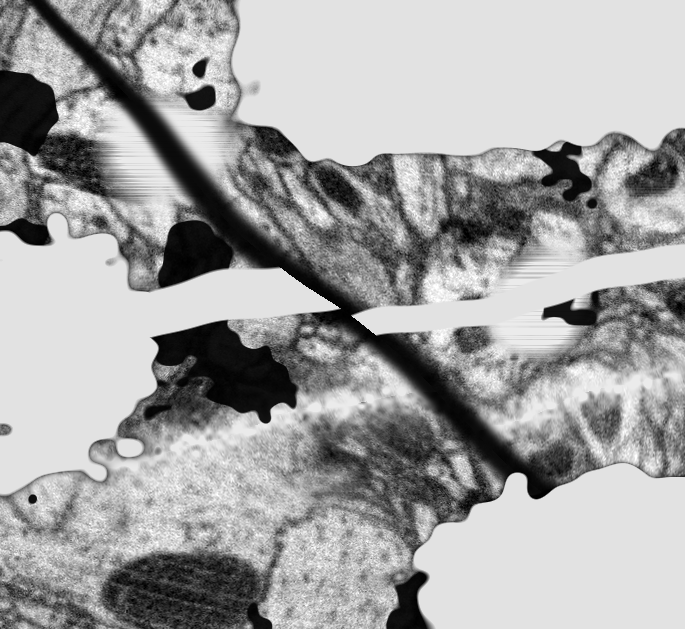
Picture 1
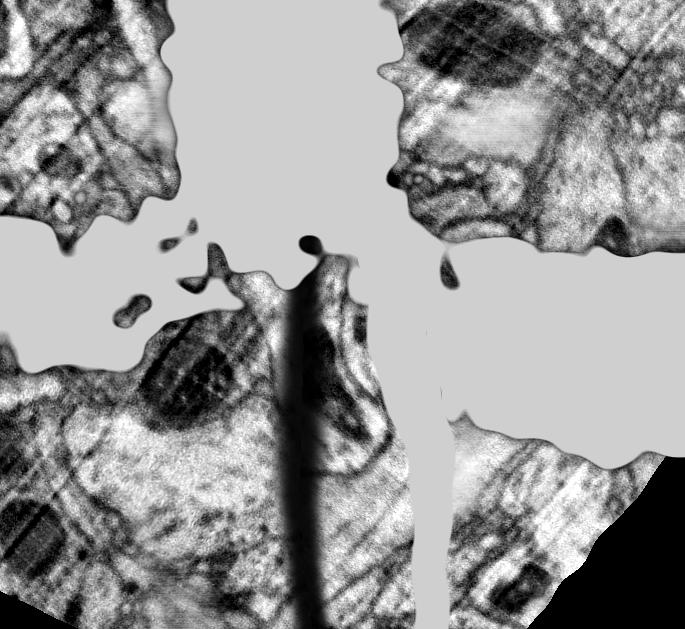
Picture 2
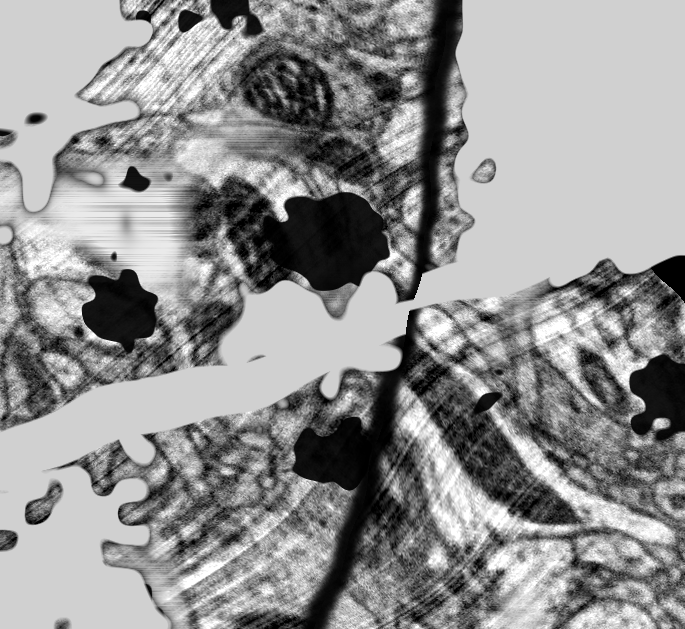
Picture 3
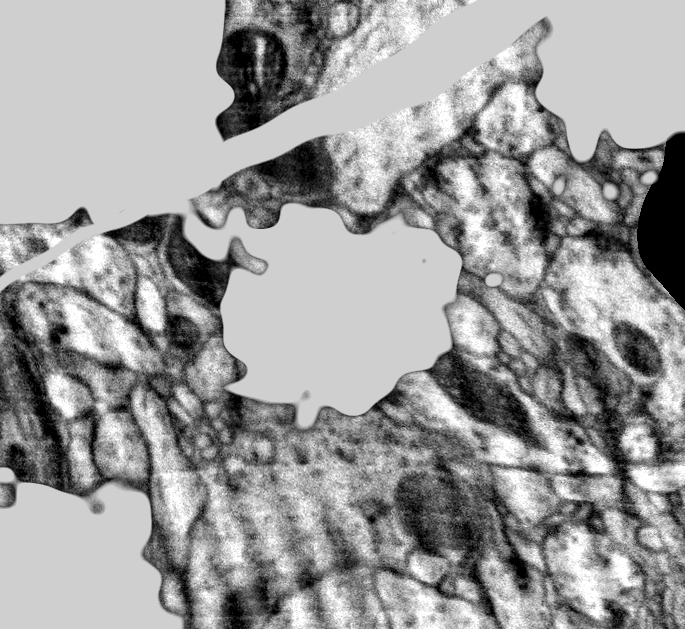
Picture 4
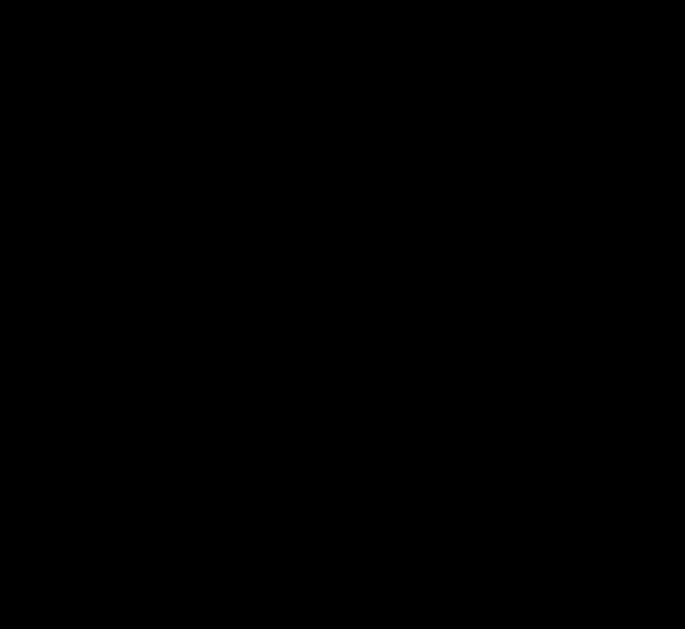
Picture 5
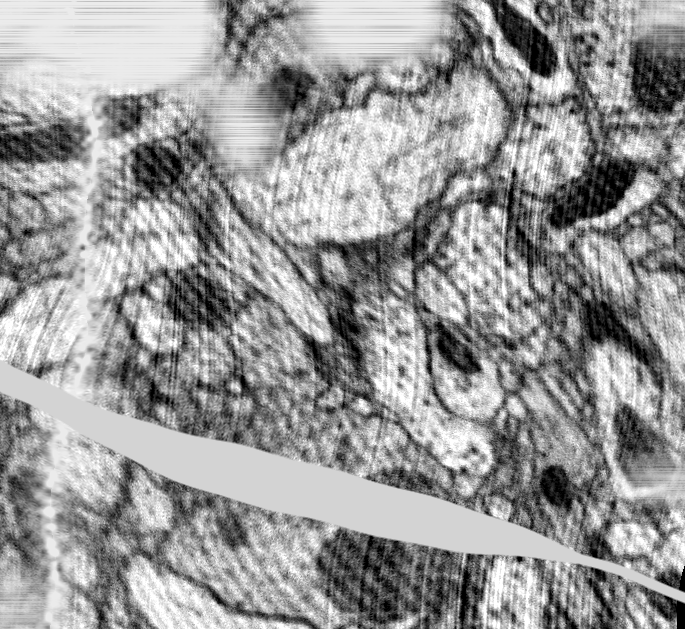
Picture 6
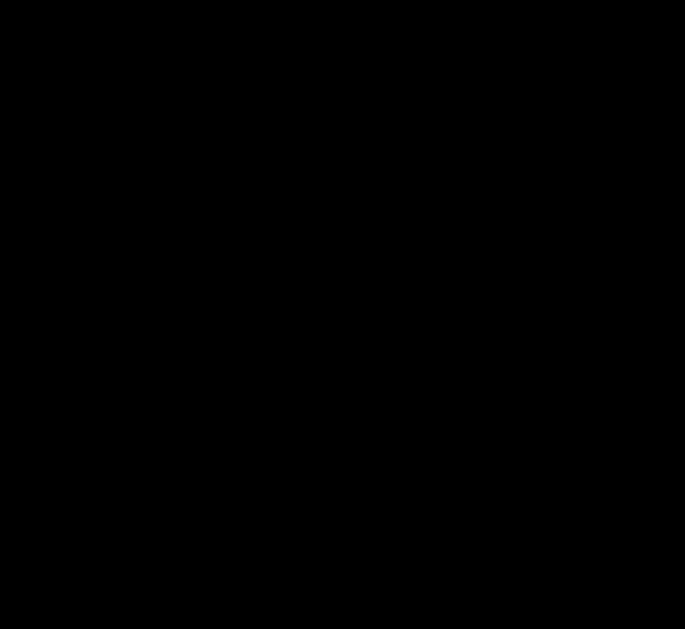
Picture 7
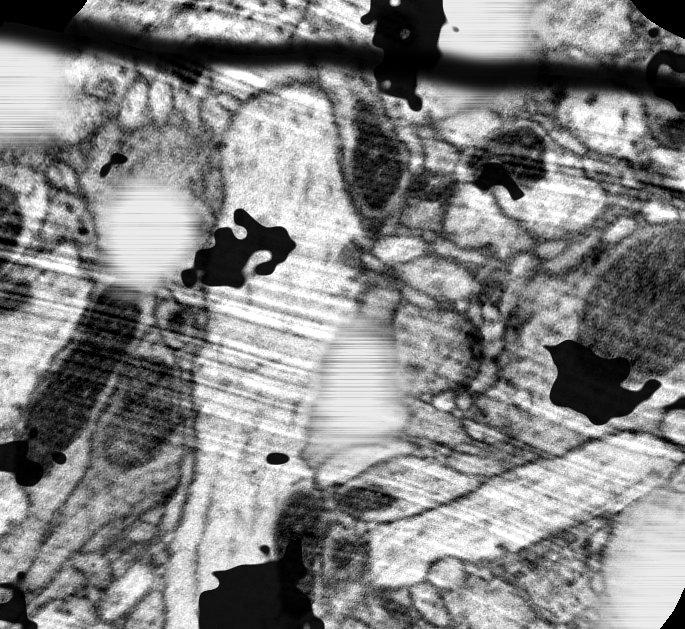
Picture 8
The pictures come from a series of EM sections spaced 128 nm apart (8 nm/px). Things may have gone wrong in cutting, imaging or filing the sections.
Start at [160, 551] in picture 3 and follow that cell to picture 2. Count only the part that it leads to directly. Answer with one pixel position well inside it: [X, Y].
[506, 184]

